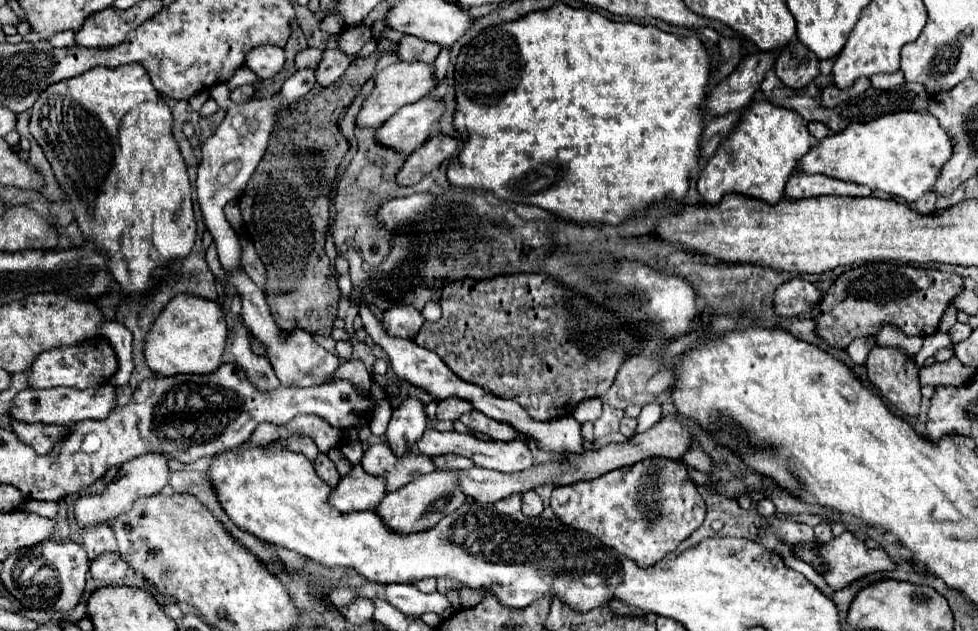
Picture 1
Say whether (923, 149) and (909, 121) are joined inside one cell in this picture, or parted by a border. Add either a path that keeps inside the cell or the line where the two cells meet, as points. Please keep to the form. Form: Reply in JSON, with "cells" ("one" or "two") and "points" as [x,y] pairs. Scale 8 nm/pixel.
{"cells":"one","points":[[919,135]]}

